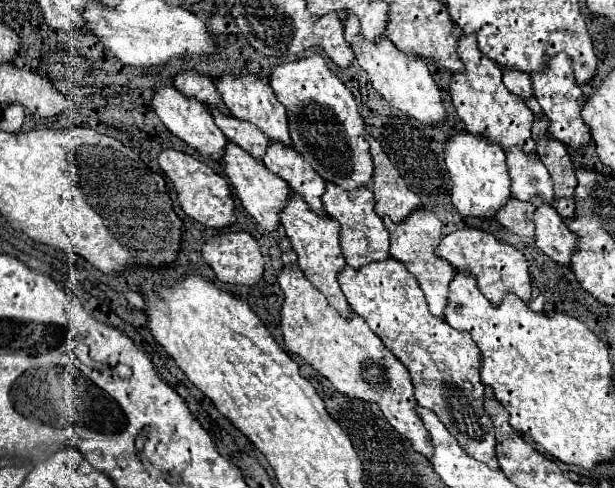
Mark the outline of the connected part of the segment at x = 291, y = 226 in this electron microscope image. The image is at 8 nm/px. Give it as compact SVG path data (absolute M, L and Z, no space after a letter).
M290 191L290 199L286 203L286 207L280 209L280 223L284 225L284 231L292 243L292 249L298 255L298 265L304 271L304 275L312 281L312 285L334 305L338 307L338 311L342 315L346 315L348 311L348 303L346 297L342 295L342 289L338 285L338 271L344 267L344 255L340 251L340 243L338 243L338 229L340 225L328 217L328 215L316 215L308 203L304 203L304 199L300 199L300 195L294 195L294 191Z

